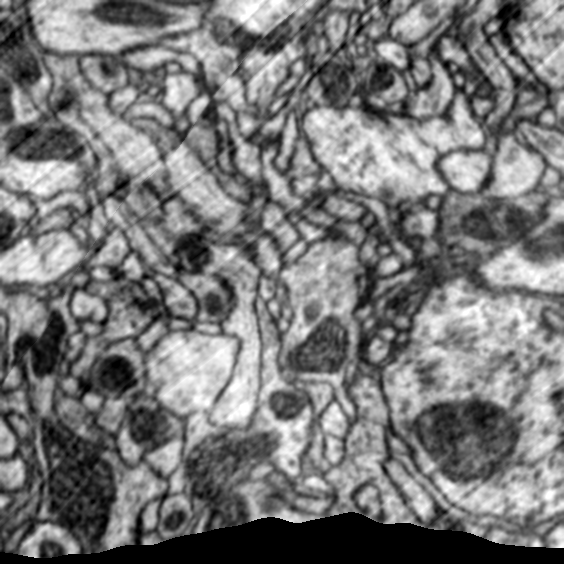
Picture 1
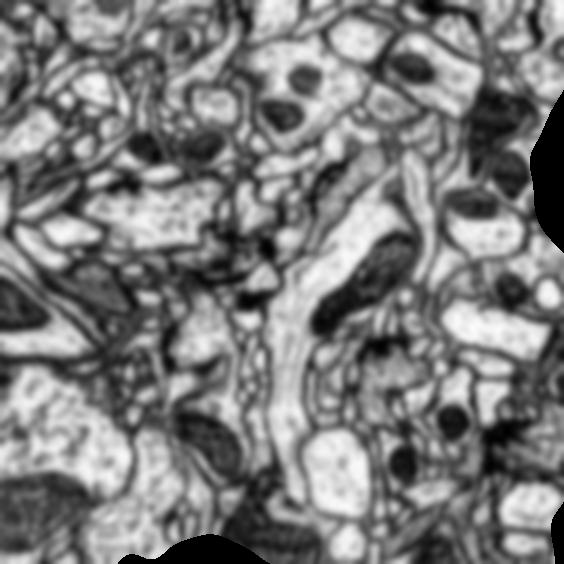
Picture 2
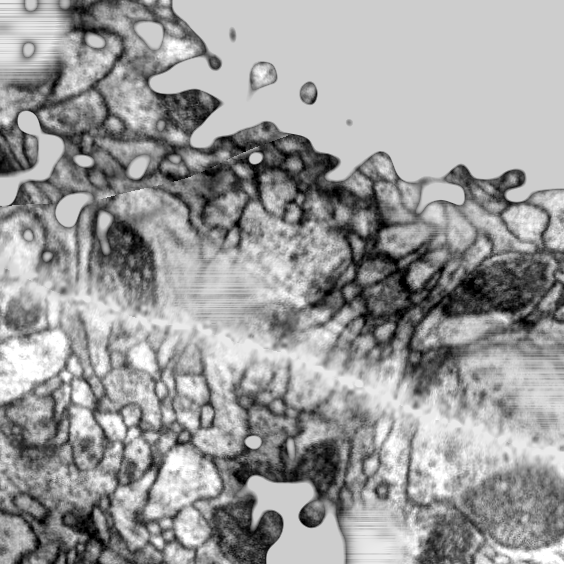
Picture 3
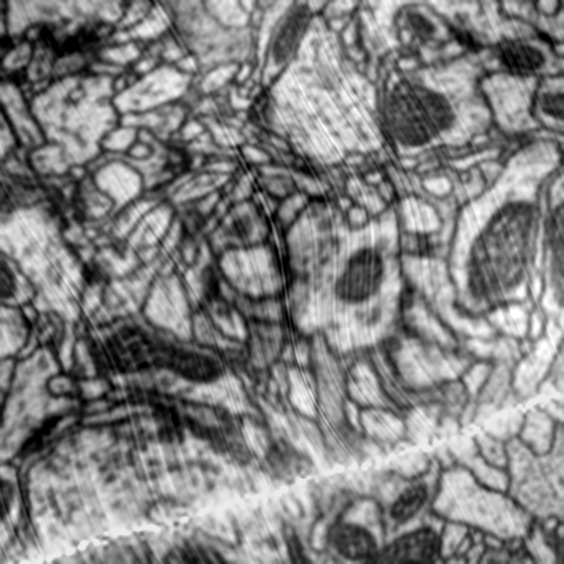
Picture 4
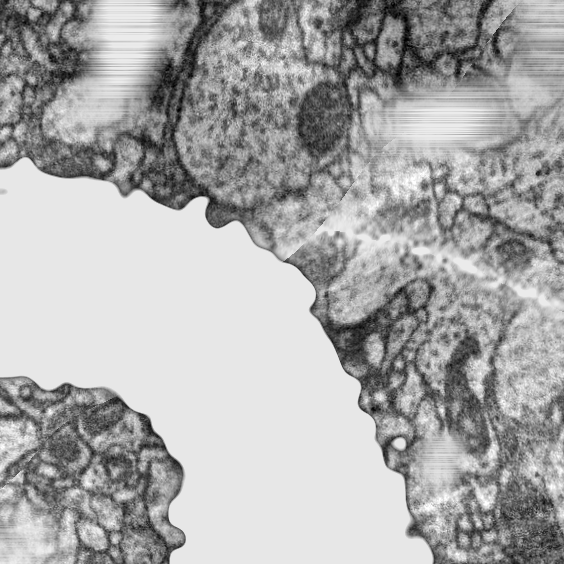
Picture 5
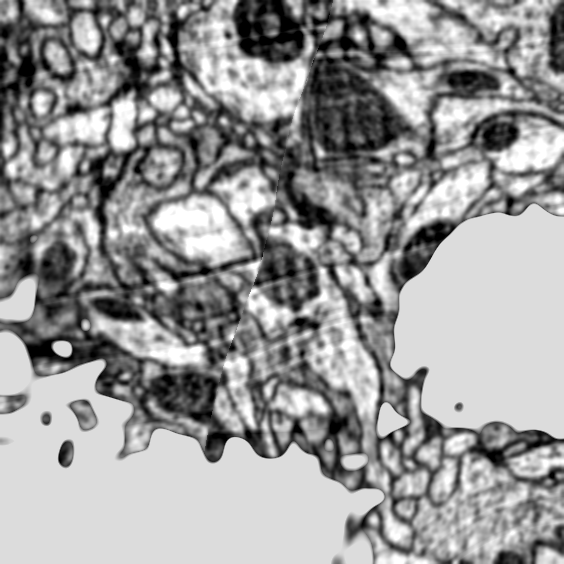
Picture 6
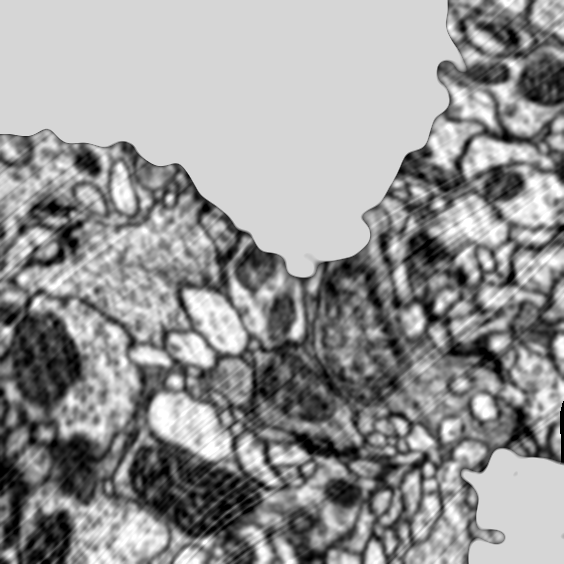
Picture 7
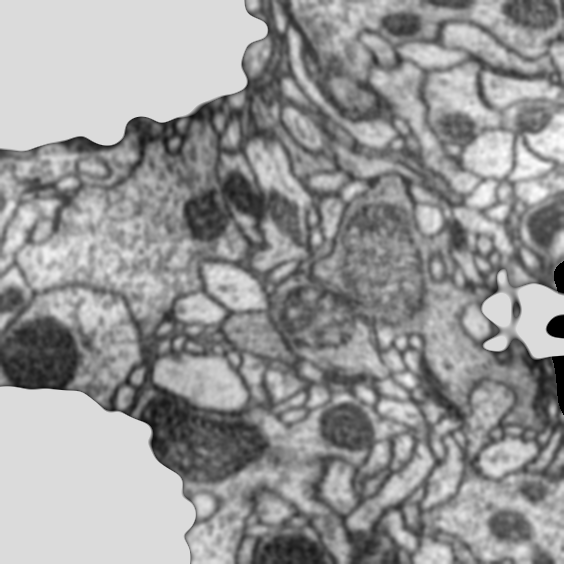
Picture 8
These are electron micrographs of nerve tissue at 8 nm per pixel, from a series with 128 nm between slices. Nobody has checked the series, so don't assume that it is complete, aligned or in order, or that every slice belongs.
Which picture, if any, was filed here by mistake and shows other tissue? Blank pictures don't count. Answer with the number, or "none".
5

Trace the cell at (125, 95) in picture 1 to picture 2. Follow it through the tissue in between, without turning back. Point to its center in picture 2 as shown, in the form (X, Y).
(416, 188)

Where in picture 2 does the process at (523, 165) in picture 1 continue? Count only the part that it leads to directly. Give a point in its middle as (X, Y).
(32, 242)

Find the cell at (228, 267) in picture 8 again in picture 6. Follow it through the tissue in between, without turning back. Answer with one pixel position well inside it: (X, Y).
(201, 229)

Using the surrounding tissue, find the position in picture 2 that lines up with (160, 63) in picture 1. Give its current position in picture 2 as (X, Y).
(363, 110)

